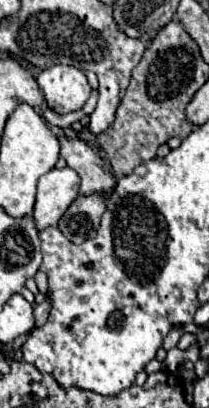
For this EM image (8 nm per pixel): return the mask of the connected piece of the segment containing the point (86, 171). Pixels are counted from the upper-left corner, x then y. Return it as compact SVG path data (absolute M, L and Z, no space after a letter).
M59 135L59 141L61 157L81 177L81 195L107 195L115 189L115 177L109 165L105 165L105 161L89 145L77 139L77 135Z

